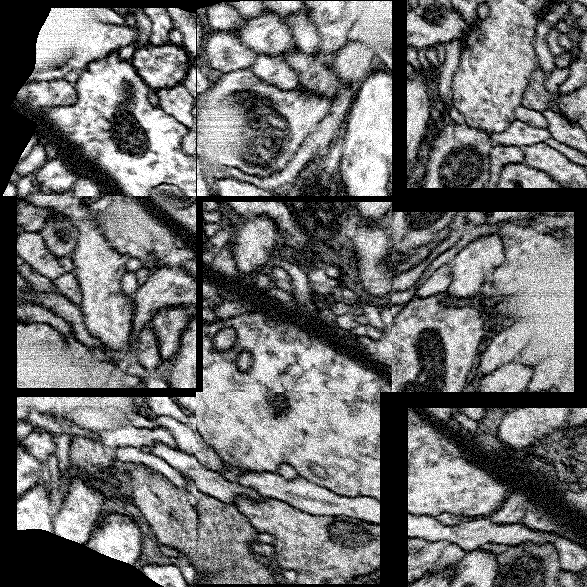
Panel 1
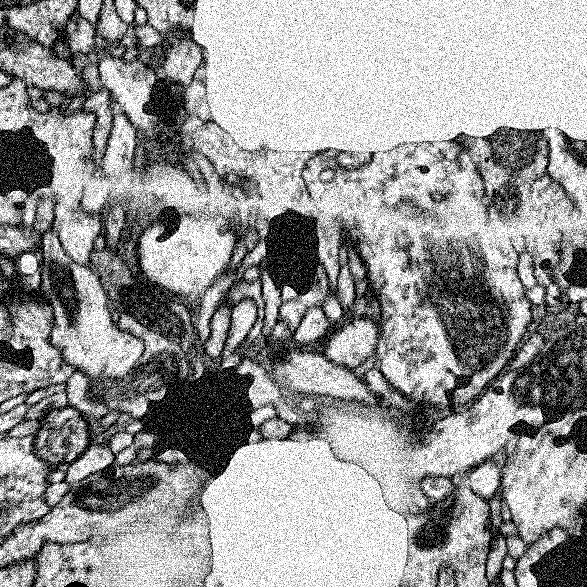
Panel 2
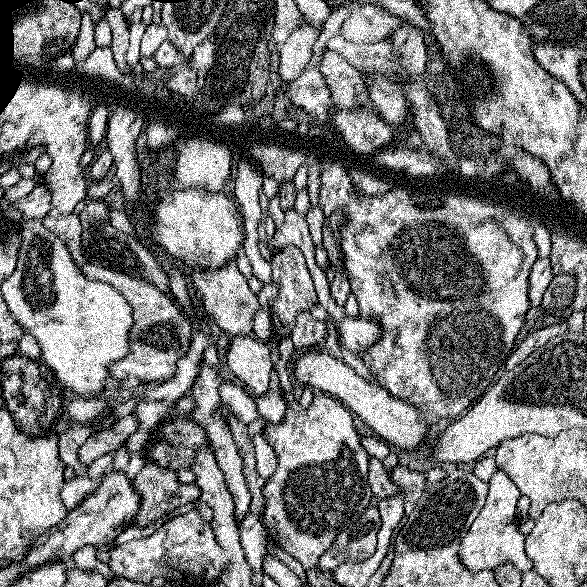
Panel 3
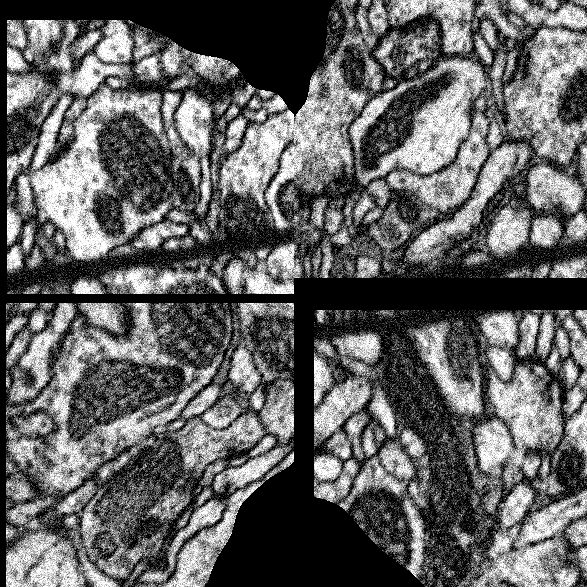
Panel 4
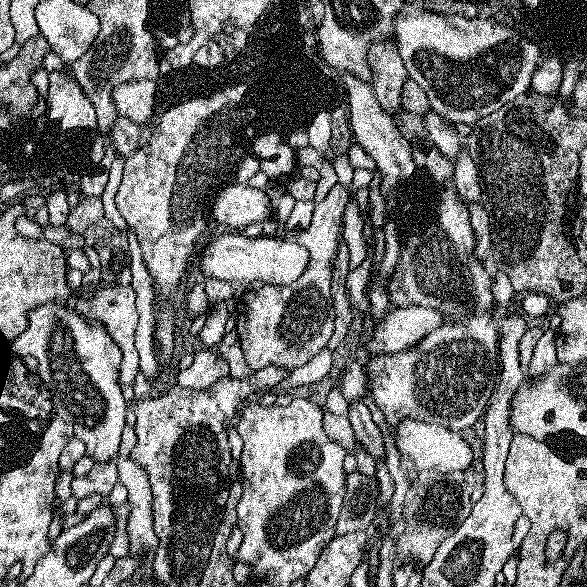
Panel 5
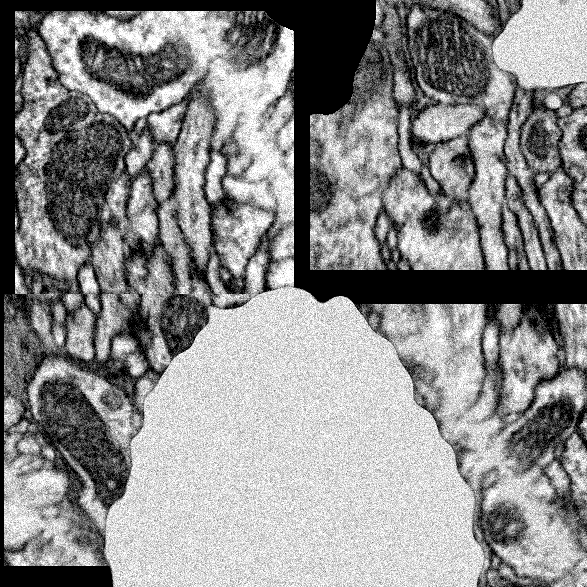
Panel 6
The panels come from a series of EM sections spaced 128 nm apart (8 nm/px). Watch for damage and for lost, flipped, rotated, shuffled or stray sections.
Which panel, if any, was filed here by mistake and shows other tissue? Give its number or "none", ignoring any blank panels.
none

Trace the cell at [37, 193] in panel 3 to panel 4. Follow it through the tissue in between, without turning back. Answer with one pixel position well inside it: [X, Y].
[333, 222]

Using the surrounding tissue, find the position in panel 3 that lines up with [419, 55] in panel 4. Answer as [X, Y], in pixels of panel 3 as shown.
[33, 383]

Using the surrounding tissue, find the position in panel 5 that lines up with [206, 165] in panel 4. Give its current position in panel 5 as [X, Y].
[364, 546]

